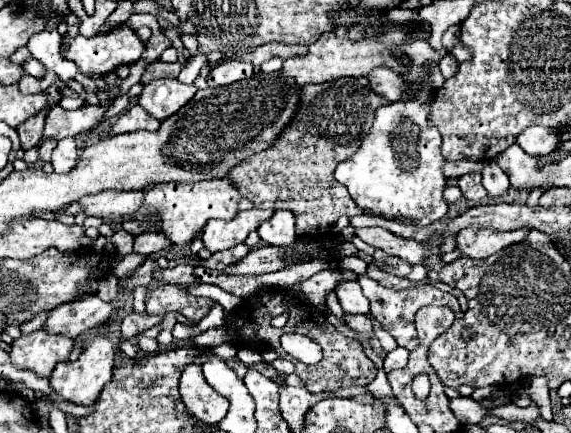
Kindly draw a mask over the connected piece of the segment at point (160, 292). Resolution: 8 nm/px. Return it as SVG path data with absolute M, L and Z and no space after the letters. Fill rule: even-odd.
M159 285L151 291L151 297L147 299L147 313L163 315L167 311L179 311L189 321L199 323L205 315L205 305L183 285Z

